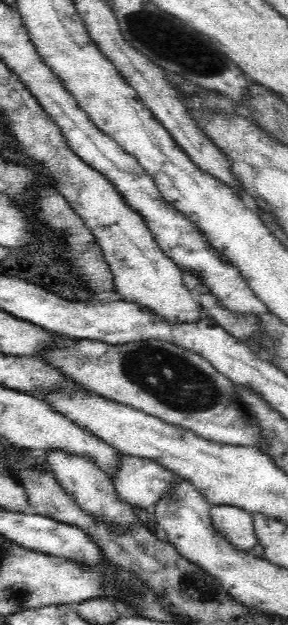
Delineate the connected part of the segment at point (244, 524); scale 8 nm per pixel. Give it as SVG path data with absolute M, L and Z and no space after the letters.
M227 505L212 506L210 514L219 535L237 549L250 553L259 545L252 514Z

